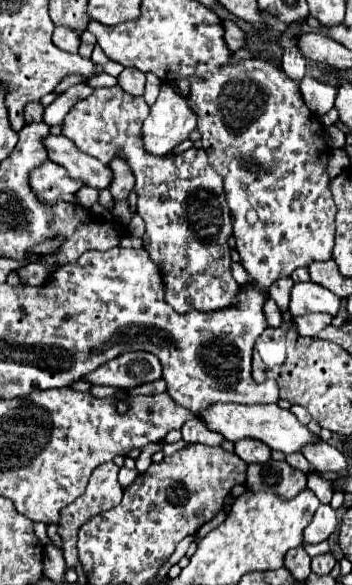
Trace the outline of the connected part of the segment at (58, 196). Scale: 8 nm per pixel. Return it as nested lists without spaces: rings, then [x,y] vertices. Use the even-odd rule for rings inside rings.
[[[46,162],[44,168],[34,170],[30,186],[34,188],[34,192],[40,192],[40,198],[46,202],[56,202],[56,200],[76,202],[74,194],[82,188],[78,180],[70,180],[66,168],[54,162]]]

